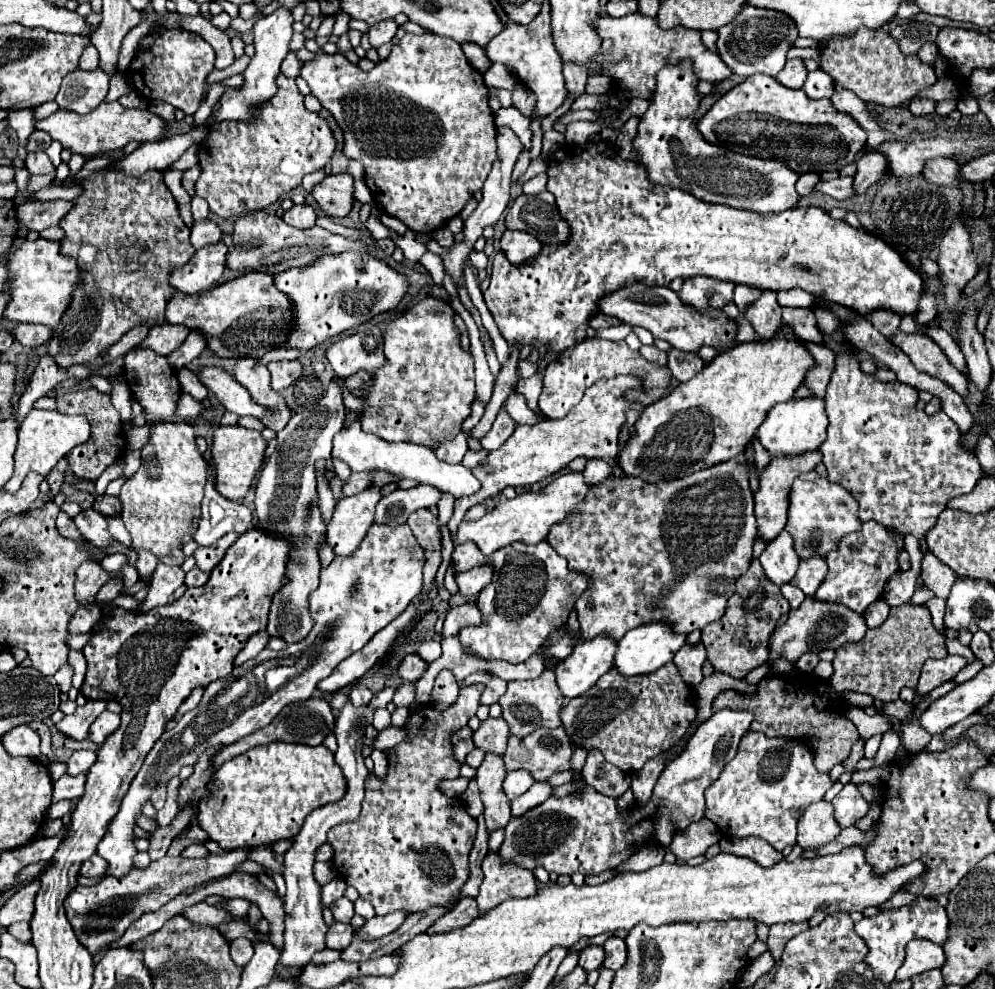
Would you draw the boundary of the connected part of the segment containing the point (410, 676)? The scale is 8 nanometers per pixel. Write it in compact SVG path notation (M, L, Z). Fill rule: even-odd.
M406 654L398 666L398 676L406 682L416 682L424 674L426 668L428 664L418 654Z

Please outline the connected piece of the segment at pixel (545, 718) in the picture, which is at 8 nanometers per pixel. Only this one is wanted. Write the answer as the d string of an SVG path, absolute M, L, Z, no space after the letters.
M544 670L542 676L536 680L510 682L506 694L500 698L502 718L508 722L510 732L514 736L528 736L528 732L534 732L540 726L546 726L546 728L562 726L560 712L562 712L564 704L566 704L566 698L562 698L562 692L558 692L558 684L554 680L552 670Z

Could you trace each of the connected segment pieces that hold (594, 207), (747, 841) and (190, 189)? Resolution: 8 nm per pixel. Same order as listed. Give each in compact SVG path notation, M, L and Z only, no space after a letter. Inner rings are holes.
M602 140L588 142L586 146L568 144L560 148L548 166L548 190L556 196L558 212L570 226L570 240L566 240L566 244L544 246L536 258L520 266L510 264L504 252L494 256L490 286L484 296L486 306L500 334L518 350L540 342L548 352L560 352L554 362L564 360L576 344L586 340L602 296L634 282L670 286L678 276L710 276L776 292L802 288L810 294L818 292L818 296L830 302L854 308L862 316L878 308L892 308L900 318L918 314L924 280L920 272L912 270L882 238L852 228L844 220L834 220L828 212L814 206L790 208L782 214L756 214L742 208L702 202L678 188L652 186L642 164L612 156L618 156L616 150Z
M742 838L742 840L720 840L720 850L736 856L748 856L762 866L772 866L782 858L782 852L770 848L762 838Z
M196 164L196 166L192 166L192 168L188 168L188 170L184 170L184 176L182 176L182 188L190 194L190 196L194 196L194 184L196 184L196 180L198 180L198 176L202 174L202 168Z

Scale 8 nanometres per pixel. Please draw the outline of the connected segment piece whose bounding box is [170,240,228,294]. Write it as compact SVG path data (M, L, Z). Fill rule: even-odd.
M222 240L202 250L196 250L192 260L182 270L172 272L170 284L186 294L196 294L212 288L224 272L226 252L228 248Z

